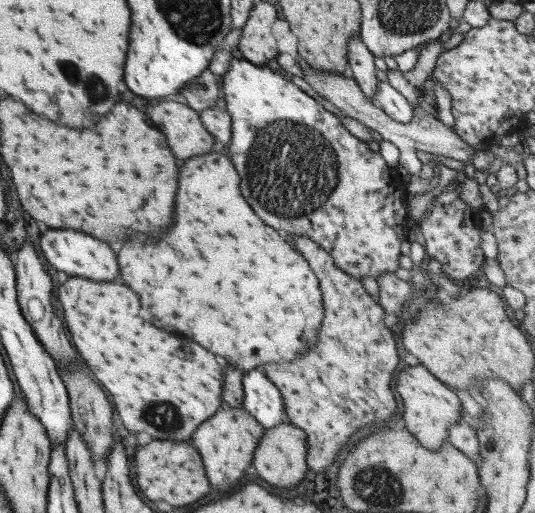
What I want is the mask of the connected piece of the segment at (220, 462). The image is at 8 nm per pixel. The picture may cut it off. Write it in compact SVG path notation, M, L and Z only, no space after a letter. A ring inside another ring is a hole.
M222 403L217 412L208 420L198 425L193 432L191 441L195 444L198 452L201 454L202 462L209 475L211 485L229 491L235 489L247 471L249 465L252 465L255 448L264 434L264 427L243 407L231 407Z

